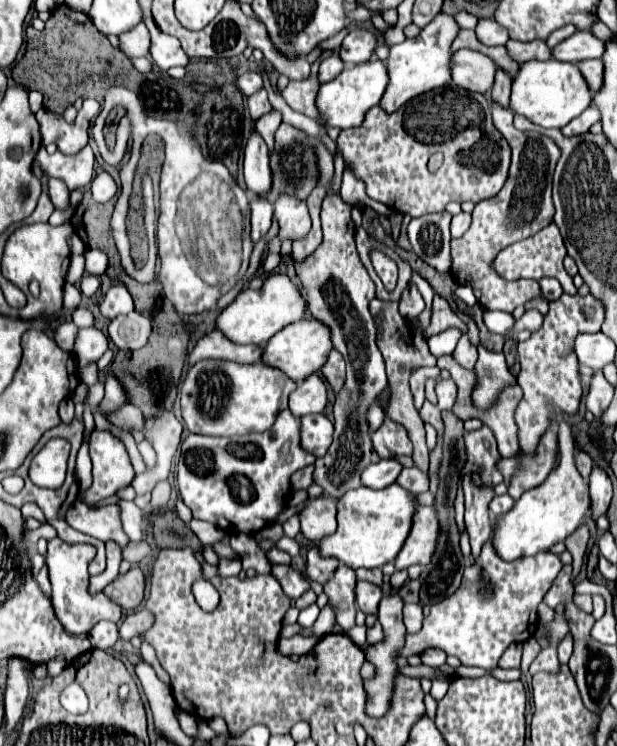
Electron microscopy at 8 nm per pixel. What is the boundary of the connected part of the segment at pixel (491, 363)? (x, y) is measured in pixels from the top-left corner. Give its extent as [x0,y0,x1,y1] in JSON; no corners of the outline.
[472,344,516,408]

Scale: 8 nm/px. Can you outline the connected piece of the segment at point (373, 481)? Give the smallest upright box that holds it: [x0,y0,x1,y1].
[362,458,402,488]

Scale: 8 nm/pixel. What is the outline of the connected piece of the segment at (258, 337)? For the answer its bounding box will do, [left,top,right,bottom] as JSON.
[216,274,308,346]

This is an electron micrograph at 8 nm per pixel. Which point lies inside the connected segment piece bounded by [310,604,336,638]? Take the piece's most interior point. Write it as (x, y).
(324, 625)

